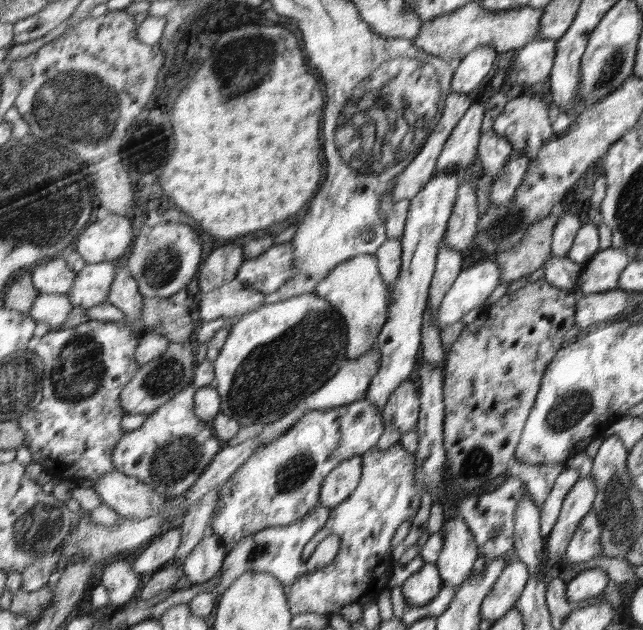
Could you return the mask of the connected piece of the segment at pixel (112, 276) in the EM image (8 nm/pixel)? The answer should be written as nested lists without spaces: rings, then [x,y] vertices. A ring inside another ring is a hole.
[[[116,262],[88,263],[76,279],[76,285],[70,294],[72,302],[85,309],[108,302],[118,275],[119,266]]]

